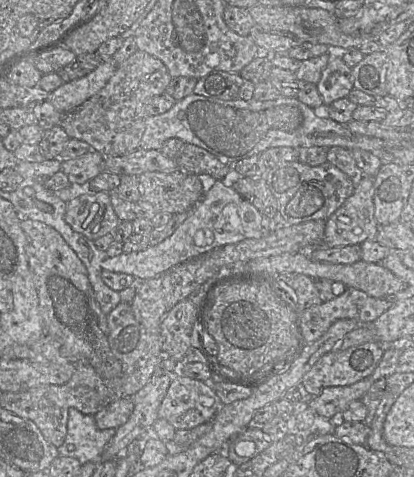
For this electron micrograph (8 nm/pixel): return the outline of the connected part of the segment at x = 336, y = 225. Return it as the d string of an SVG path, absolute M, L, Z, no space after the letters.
M364 174L353 193L325 220L323 245L347 246L376 240L378 229L374 216L373 178Z

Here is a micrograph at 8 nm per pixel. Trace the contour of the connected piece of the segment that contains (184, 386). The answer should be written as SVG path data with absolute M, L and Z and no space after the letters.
M175 374L159 409L158 418L167 420L176 430L192 429L212 420L224 404L210 385L204 381Z

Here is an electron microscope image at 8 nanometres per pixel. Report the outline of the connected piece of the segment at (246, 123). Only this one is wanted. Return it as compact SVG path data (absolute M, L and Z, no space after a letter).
M192 93L175 102L167 112L147 118L141 148L161 150L170 138L179 138L199 146L234 168L238 161L278 146L340 146L349 150L360 148L372 152L383 162L389 158L388 148L396 147L377 137L352 133L346 124L328 117L324 103L319 108L311 108L296 97L283 95L273 100L261 101L254 98L223 100Z

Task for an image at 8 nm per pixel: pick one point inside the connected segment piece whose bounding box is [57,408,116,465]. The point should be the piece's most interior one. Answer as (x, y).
(84, 441)

